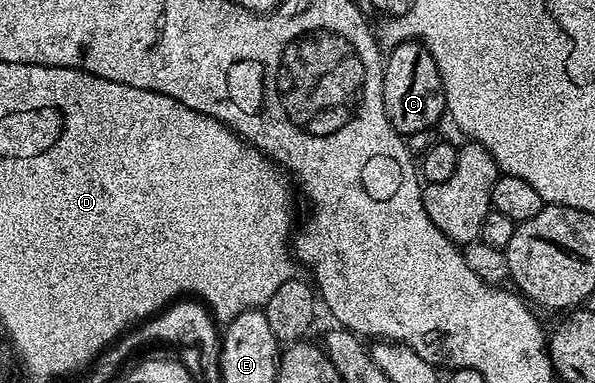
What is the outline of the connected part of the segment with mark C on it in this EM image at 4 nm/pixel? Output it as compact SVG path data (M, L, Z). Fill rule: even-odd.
M401 41L389 50L382 67L382 94L384 111L392 127L403 135L433 129L441 117L447 116L442 76L436 67L436 59L432 59L421 41Z

